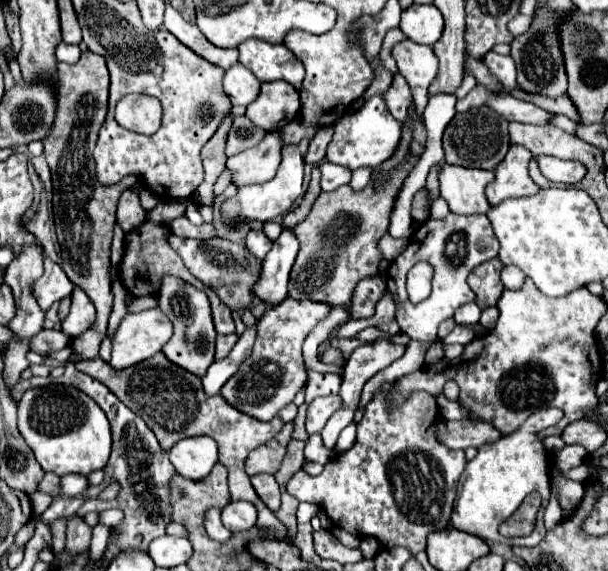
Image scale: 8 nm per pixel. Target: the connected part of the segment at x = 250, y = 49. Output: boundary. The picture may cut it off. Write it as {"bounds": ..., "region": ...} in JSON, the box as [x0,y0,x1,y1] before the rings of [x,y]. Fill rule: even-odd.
{"bounds":[239,39,305,91],"region":[[[247,39],[239,47],[239,63],[253,71],[259,81],[287,81],[297,91],[305,75],[303,63],[285,45],[273,45],[259,39]]]}

